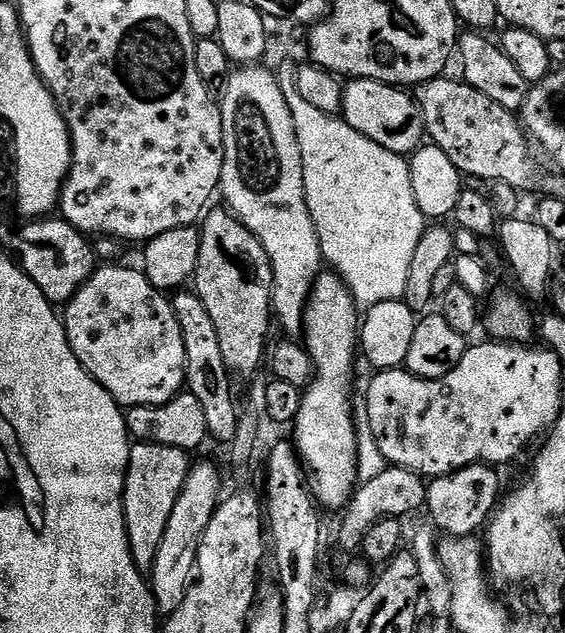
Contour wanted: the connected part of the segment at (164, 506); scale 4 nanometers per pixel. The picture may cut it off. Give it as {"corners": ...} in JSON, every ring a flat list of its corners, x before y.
{"corners":[[135,442,130,448,122,494,124,521,134,564,143,573,149,573,154,567,156,549,160,549,160,537,164,537,168,517,172,517,172,505,176,505,176,497,180,497,180,489,184,489,191,466,192,459,187,452,172,449,168,445]]}

